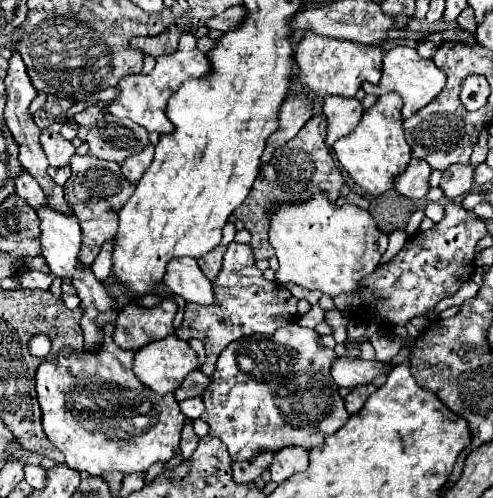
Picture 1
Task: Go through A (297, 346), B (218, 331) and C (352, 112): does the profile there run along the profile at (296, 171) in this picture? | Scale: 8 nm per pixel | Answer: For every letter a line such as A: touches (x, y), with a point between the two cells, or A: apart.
A: apart
B: touches (252, 251)
C: touches (326, 129)

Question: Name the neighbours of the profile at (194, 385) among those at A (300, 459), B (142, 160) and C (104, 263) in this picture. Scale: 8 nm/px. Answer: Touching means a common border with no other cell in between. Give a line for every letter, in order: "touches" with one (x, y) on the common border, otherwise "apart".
A: apart
B: apart
C: apart

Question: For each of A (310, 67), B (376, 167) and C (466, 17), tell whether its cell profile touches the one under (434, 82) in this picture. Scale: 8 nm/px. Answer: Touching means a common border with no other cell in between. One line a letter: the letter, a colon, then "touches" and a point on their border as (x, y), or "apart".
A: touches (381, 64)
B: touches (400, 98)
C: apart

